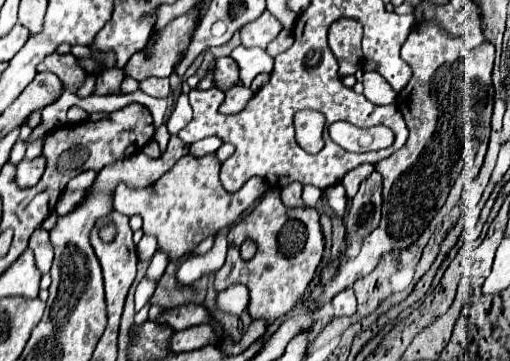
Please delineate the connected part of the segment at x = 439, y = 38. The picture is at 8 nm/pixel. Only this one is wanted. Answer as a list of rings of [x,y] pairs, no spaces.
[[[416,21],[402,45],[402,59],[412,67],[412,79],[398,95],[396,105],[406,119],[410,137],[400,151],[374,165],[384,181],[380,225],[368,235],[368,239],[362,241],[358,257],[348,259],[348,263],[344,263],[322,287],[322,293],[314,301],[316,311],[322,309],[338,291],[368,275],[376,267],[380,255],[414,243],[420,231],[424,231],[424,227],[432,221],[432,215],[436,215],[436,211],[444,205],[454,177],[458,177],[462,169],[474,161],[478,147],[488,139],[494,105],[492,81],[468,81],[460,69],[460,47],[462,39],[446,35],[434,21]]]

